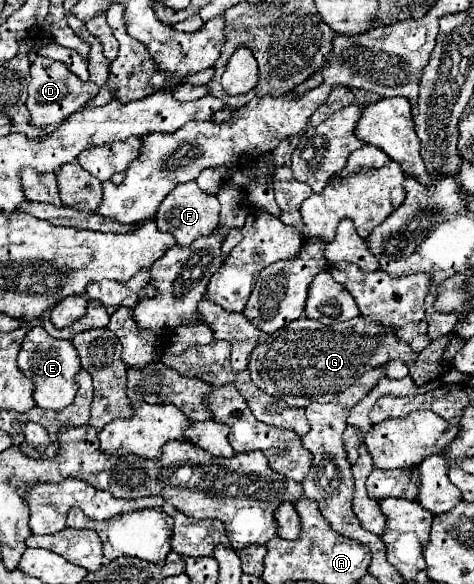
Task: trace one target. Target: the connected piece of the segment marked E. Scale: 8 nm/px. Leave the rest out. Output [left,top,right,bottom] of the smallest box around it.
[17,327,79,409]

